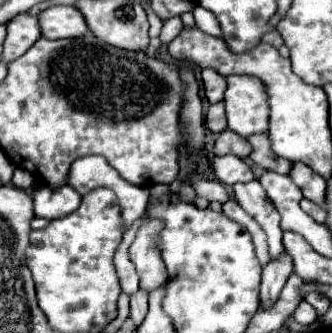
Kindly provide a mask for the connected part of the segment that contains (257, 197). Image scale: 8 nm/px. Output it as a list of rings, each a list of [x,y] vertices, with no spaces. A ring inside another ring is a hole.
[[[258,180],[246,182],[246,184],[234,184],[234,200],[260,224],[260,228],[268,236],[268,254],[270,258],[278,258],[284,254],[282,246],[282,230],[280,230],[280,218],[274,210],[274,204],[268,202],[264,188]]]

